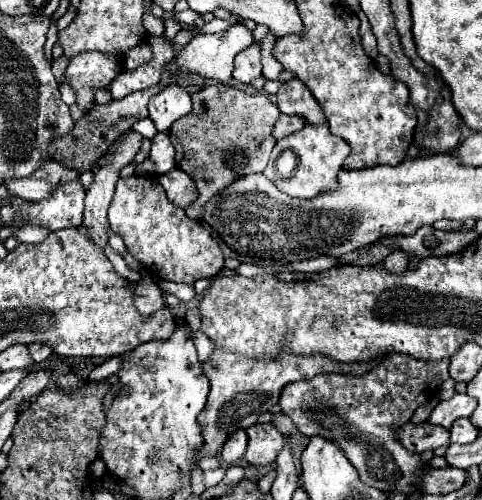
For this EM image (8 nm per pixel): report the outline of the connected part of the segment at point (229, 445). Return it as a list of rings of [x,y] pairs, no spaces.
[[[244,429],[234,431],[234,433],[226,439],[226,443],[224,443],[224,447],[222,447],[222,461],[228,463],[228,465],[232,465],[232,463],[236,463],[238,459],[242,459],[242,455],[244,455],[244,451],[246,451],[246,441],[248,441],[248,437],[246,437],[246,431],[244,431]]]

